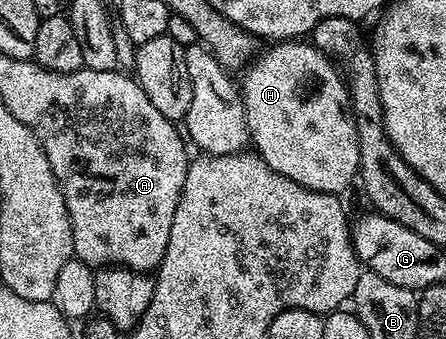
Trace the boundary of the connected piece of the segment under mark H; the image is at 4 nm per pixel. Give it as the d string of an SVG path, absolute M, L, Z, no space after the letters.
M302 38L280 40L269 45L267 52L259 51L247 63L240 76L240 91L246 121L250 131L250 144L276 174L292 178L313 192L342 194L350 183L355 183L360 166L360 142L356 134L354 111L350 108L350 90L340 75L337 63L321 52L312 42Z

